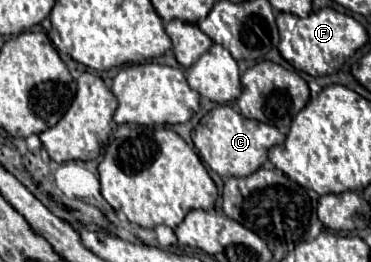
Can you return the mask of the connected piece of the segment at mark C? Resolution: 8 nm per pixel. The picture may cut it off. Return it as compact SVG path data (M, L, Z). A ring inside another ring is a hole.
M218 105L206 113L192 133L194 147L212 171L220 177L246 177L268 159L268 149L284 143L284 135L274 127L254 119L246 119L230 105Z

